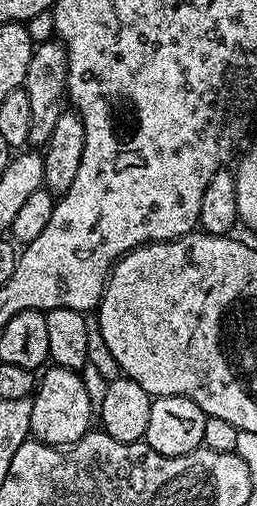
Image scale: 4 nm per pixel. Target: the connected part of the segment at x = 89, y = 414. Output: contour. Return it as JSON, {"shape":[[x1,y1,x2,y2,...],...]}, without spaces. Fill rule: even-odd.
{"shape":[[57,365,51,369,45,369,39,375,38,385,31,397,30,434,35,441,45,446,67,448,82,440,82,436,93,429,94,394,92,398,87,384,79,378,81,375,77,371]]}

